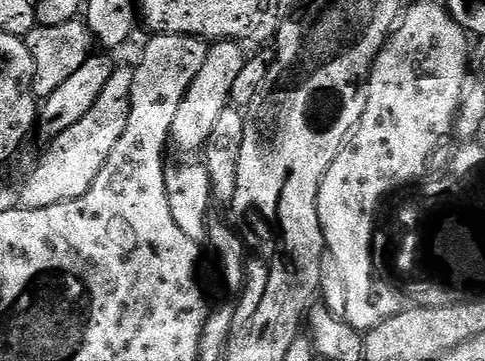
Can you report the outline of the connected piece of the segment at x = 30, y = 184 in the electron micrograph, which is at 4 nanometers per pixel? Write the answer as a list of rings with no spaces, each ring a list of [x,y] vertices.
[[[114,68],[107,79],[107,87],[103,87],[103,95],[99,95],[99,99],[95,99],[95,107],[91,107],[91,111],[87,111],[87,115],[83,115],[83,119],[79,119],[79,123],[75,123],[75,127],[67,127],[67,131],[63,131],[63,135],[52,138],[50,145],[53,146],[42,155],[41,162],[30,171],[29,178],[21,185],[20,204],[24,208],[43,209],[59,205],[64,201],[75,201],[89,190],[91,183],[95,183],[95,175],[99,175],[103,163],[107,163],[107,155],[111,155],[111,151],[115,151],[115,143],[119,143],[119,135],[123,135],[123,131],[127,127],[132,82],[132,68]]]

